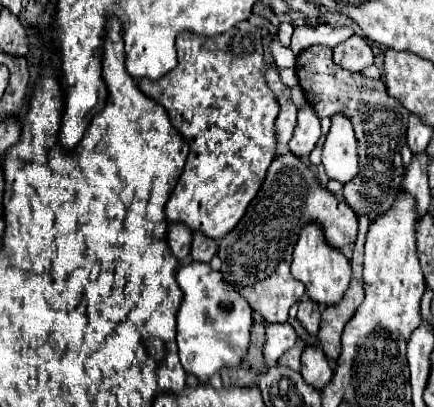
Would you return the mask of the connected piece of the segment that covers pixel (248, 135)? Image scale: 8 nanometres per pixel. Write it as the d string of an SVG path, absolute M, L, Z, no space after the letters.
M239 22L217 38L179 34L175 46L177 66L171 72L157 82L143 80L143 86L137 82L145 96L169 112L173 128L187 136L191 146L165 216L171 224L185 224L193 232L221 240L245 214L275 158L273 126L279 106L265 84L261 30Z

